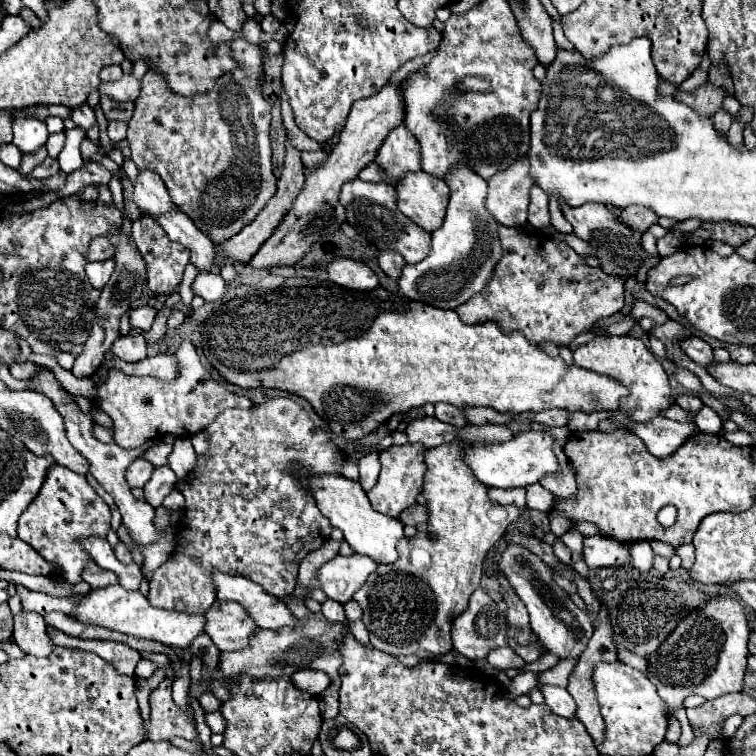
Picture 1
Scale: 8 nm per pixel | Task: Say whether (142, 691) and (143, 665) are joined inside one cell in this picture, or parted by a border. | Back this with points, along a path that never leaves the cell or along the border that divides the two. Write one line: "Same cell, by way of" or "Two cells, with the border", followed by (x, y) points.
Two cells, with the border (135, 677), (149, 679), (156, 672), (157, 667)

